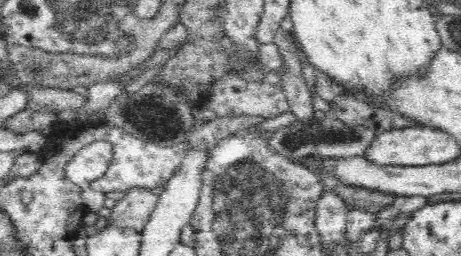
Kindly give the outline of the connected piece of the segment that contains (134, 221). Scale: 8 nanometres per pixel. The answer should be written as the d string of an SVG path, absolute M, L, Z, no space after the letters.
M130 187L117 200L109 216L109 224L122 228L141 230L157 207L160 195L145 187Z

